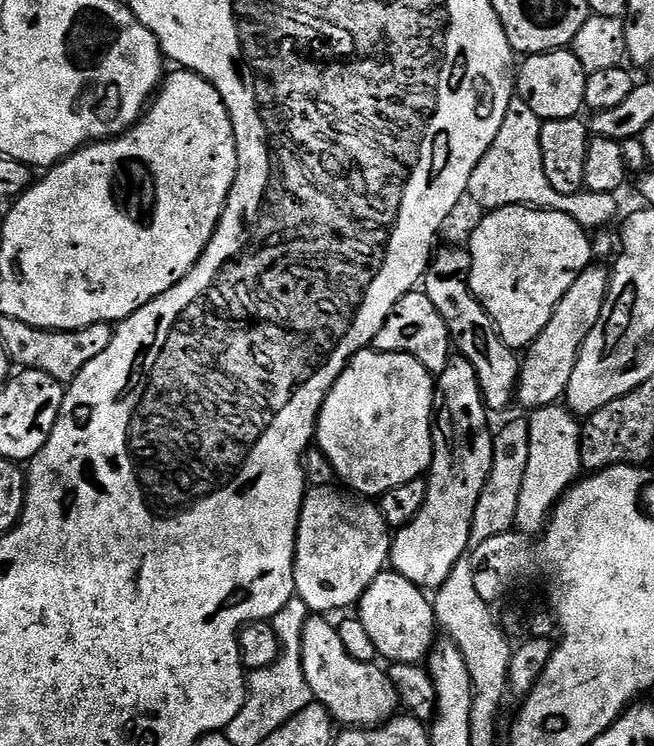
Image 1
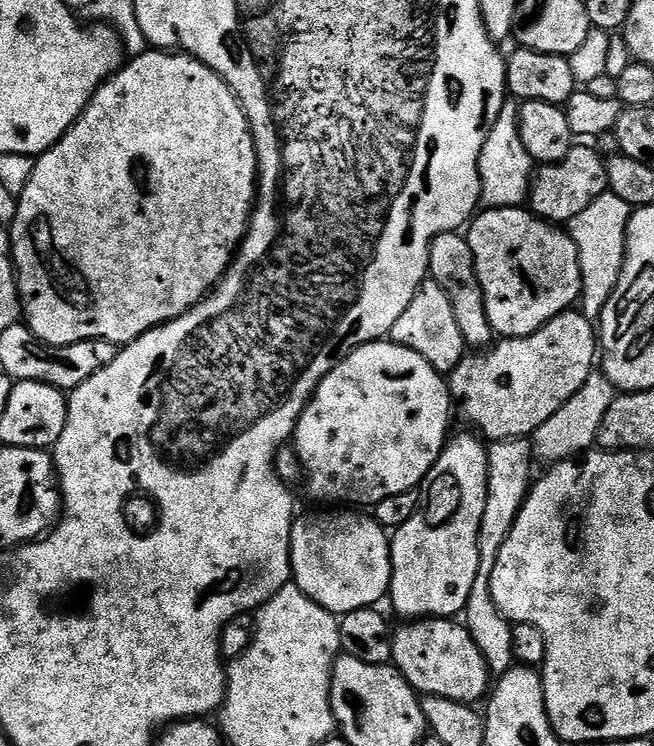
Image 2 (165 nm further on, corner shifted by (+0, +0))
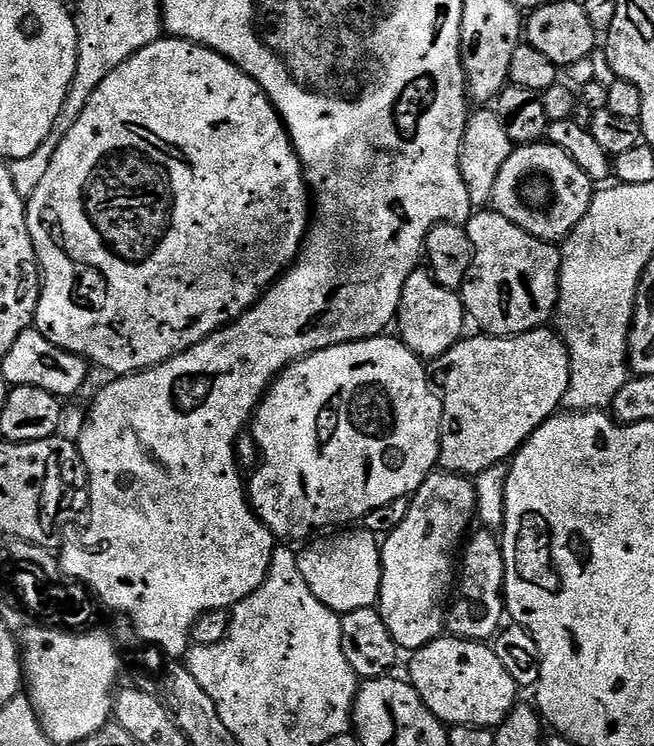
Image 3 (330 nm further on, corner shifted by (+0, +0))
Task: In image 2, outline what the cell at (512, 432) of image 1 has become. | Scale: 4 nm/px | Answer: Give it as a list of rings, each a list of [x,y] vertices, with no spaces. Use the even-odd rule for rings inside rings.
[[[531,439],[497,440],[487,445],[488,449],[488,497],[486,510],[482,514],[480,527],[480,565],[474,578],[474,587],[470,589],[470,598],[462,613],[463,623],[474,638],[478,650],[482,650],[482,658],[486,658],[489,673],[499,674],[513,667],[512,654],[514,646],[510,643],[512,624],[494,606],[494,598],[490,594],[490,574],[494,570],[494,562],[498,558],[498,550],[510,534],[514,522],[518,518],[524,499],[533,483]]]

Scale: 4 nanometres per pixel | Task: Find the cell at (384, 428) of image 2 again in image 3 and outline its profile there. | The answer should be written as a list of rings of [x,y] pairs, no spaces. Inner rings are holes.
[[[388,335],[371,336],[369,340],[351,340],[348,344],[330,346],[321,352],[311,352],[305,360],[297,360],[273,380],[272,387],[261,400],[260,407],[256,409],[250,421],[250,431],[259,448],[259,465],[251,473],[246,491],[253,512],[260,517],[261,522],[268,527],[277,541],[307,541],[325,530],[336,530],[341,526],[351,525],[348,524],[351,520],[363,521],[364,516],[370,514],[370,510],[386,506],[386,502],[394,502],[403,496],[411,497],[437,467],[440,459],[440,423],[444,413],[444,401],[437,393],[436,396],[432,393],[432,384],[428,381],[427,370],[424,369],[427,368],[425,361],[411,352],[403,340],[395,335]]]

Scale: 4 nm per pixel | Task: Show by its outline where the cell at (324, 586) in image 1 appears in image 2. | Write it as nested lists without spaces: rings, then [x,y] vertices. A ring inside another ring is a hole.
[[[332,510],[304,516],[292,526],[292,580],[327,612],[343,614],[379,605],[392,586],[389,533],[360,510]]]

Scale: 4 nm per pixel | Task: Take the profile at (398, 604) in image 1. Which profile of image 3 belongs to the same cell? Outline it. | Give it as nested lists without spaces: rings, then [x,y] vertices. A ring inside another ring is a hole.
[[[442,634],[434,642],[415,649],[411,656],[407,679],[424,705],[445,726],[495,730],[518,703],[518,689],[514,678],[506,674],[491,643]]]

